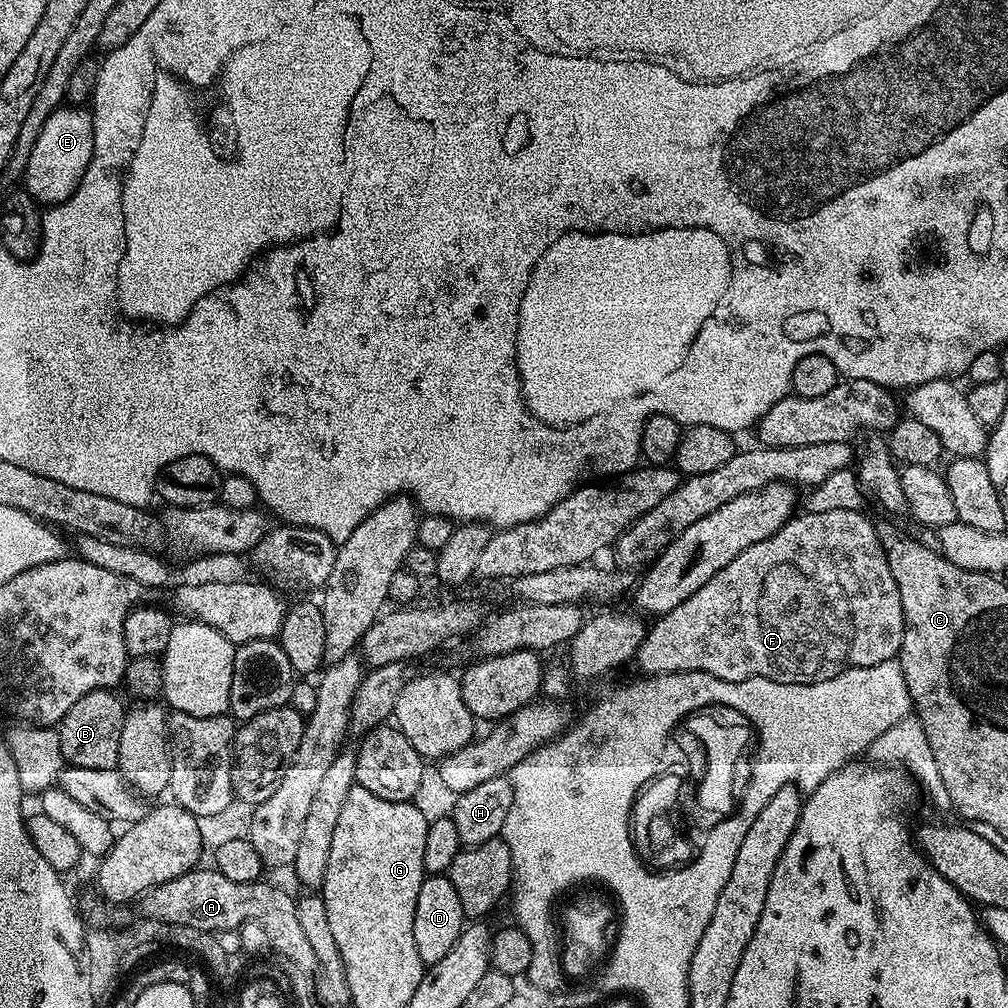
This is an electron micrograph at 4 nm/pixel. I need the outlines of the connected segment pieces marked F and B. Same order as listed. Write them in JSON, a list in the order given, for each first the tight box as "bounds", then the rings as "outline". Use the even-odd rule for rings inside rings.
[{"bounds":[634,510,904,684],"outline":[[[826,510],[826,514],[814,514],[805,511],[804,516],[801,514],[793,515],[792,519],[787,520],[782,527],[770,538],[766,538],[762,542],[754,542],[754,546],[750,546],[746,550],[742,550],[742,554],[738,554],[738,558],[734,558],[734,562],[730,562],[730,566],[726,566],[722,570],[718,570],[718,574],[714,574],[714,578],[710,578],[710,582],[706,582],[706,586],[702,586],[702,590],[698,590],[694,594],[690,594],[690,598],[686,598],[686,602],[682,602],[678,606],[674,606],[674,610],[670,610],[664,616],[659,617],[655,621],[656,625],[647,629],[644,641],[639,650],[636,651],[634,657],[635,663],[640,663],[641,673],[650,676],[661,676],[667,672],[705,672],[714,678],[722,678],[730,682],[742,682],[750,678],[766,678],[774,682],[782,682],[783,684],[813,684],[814,682],[822,682],[834,678],[838,674],[842,674],[847,668],[853,666],[865,668],[866,666],[874,666],[878,662],[886,662],[887,660],[895,660],[900,655],[900,647],[902,646],[902,638],[904,637],[904,611],[902,610],[902,598],[898,594],[898,586],[894,582],[894,574],[890,574],[890,562],[886,562],[886,554],[884,547],[878,542],[878,534],[876,533],[875,523],[864,517],[865,513],[860,510]]]},{"bounds":[60,688,126,770],"outline":[[[107,688],[94,690],[86,694],[86,698],[78,698],[78,702],[74,702],[74,706],[70,706],[68,713],[60,719],[60,749],[69,765],[86,766],[89,770],[110,770],[117,767],[126,704],[116,694]]]}]

